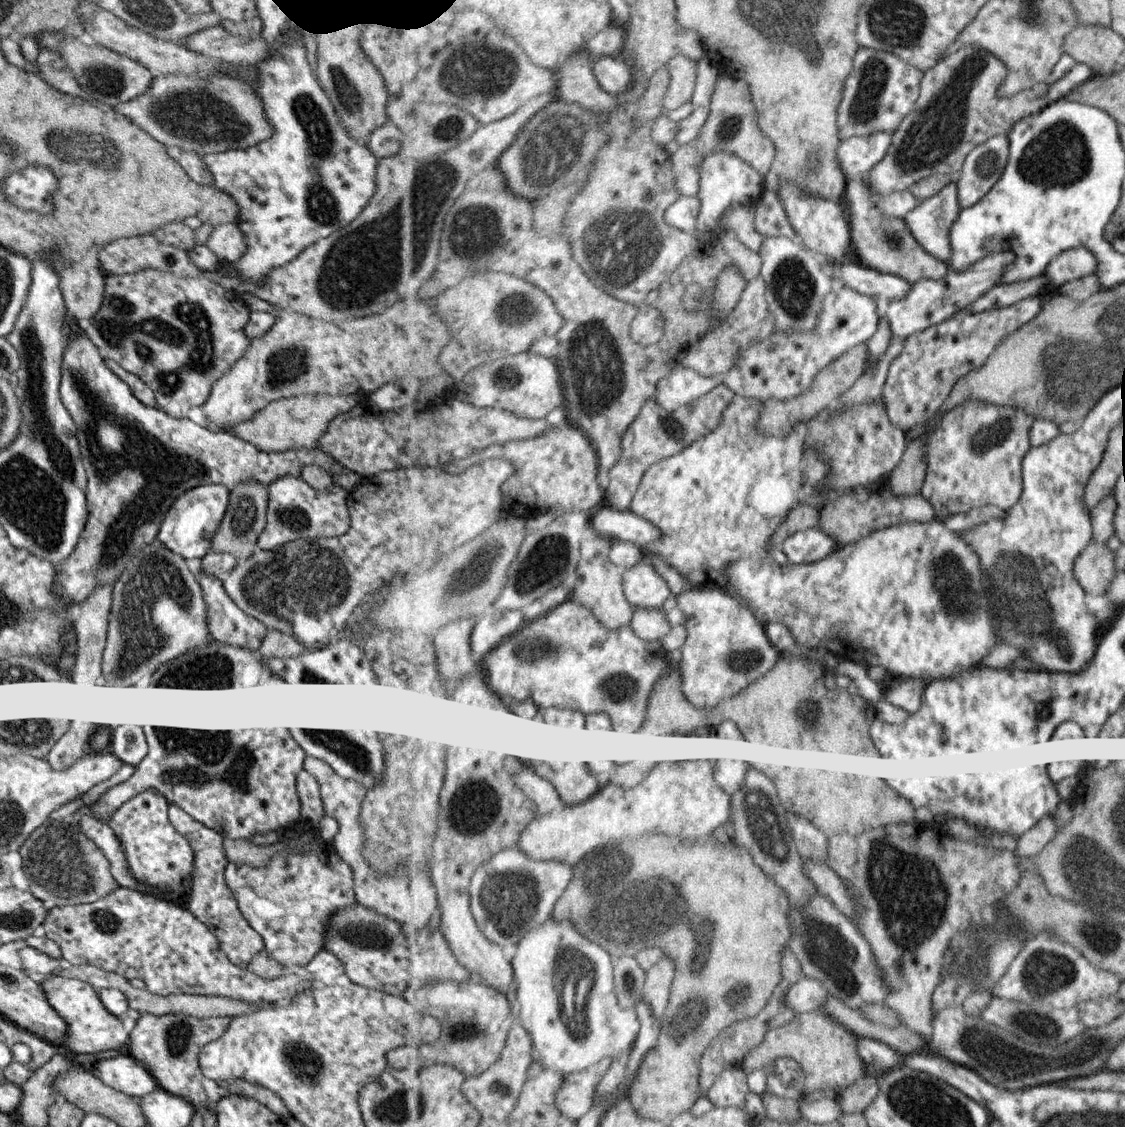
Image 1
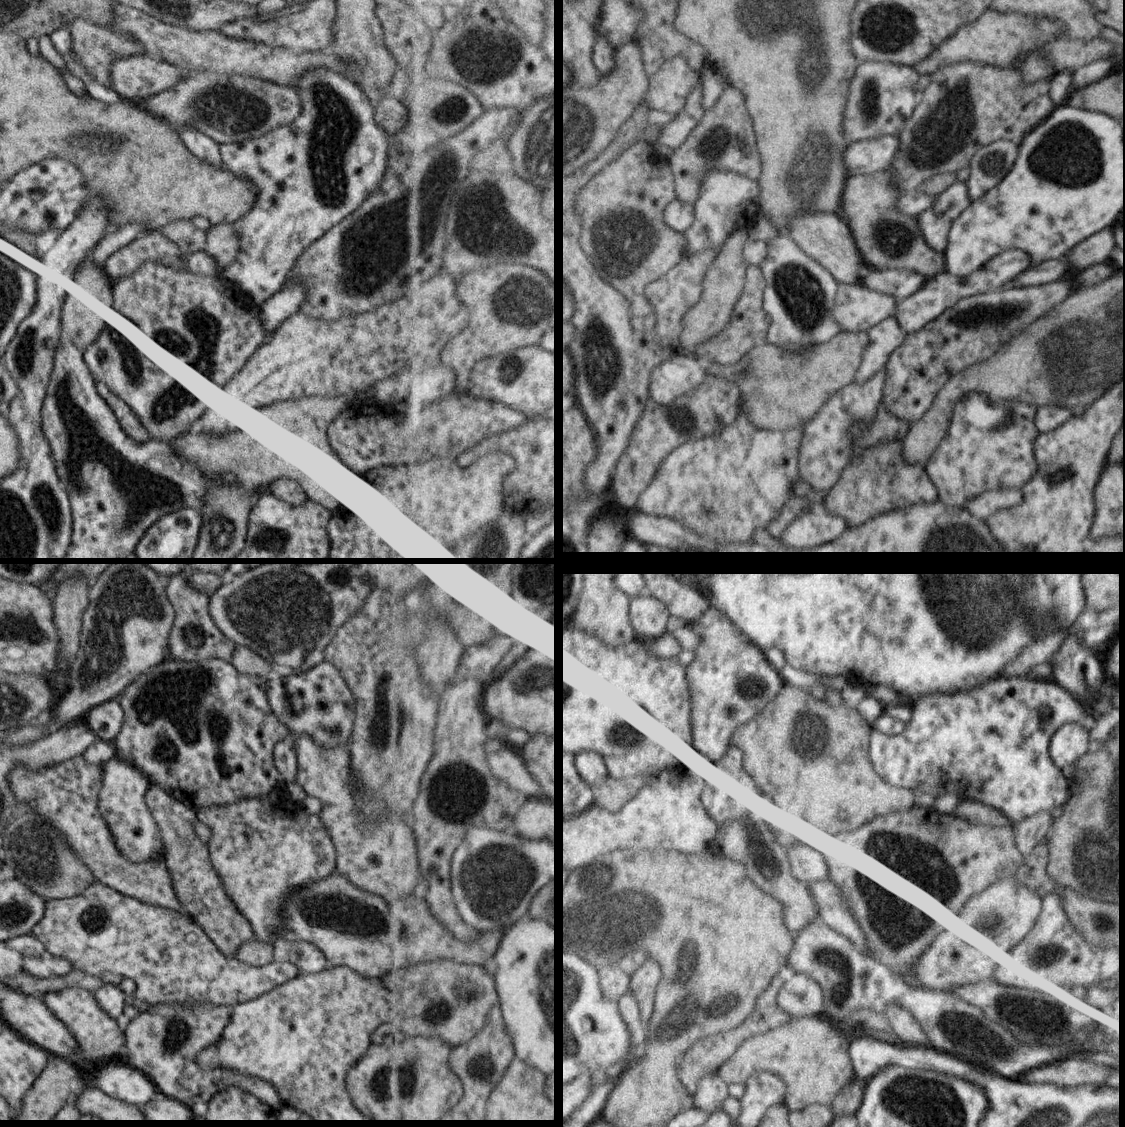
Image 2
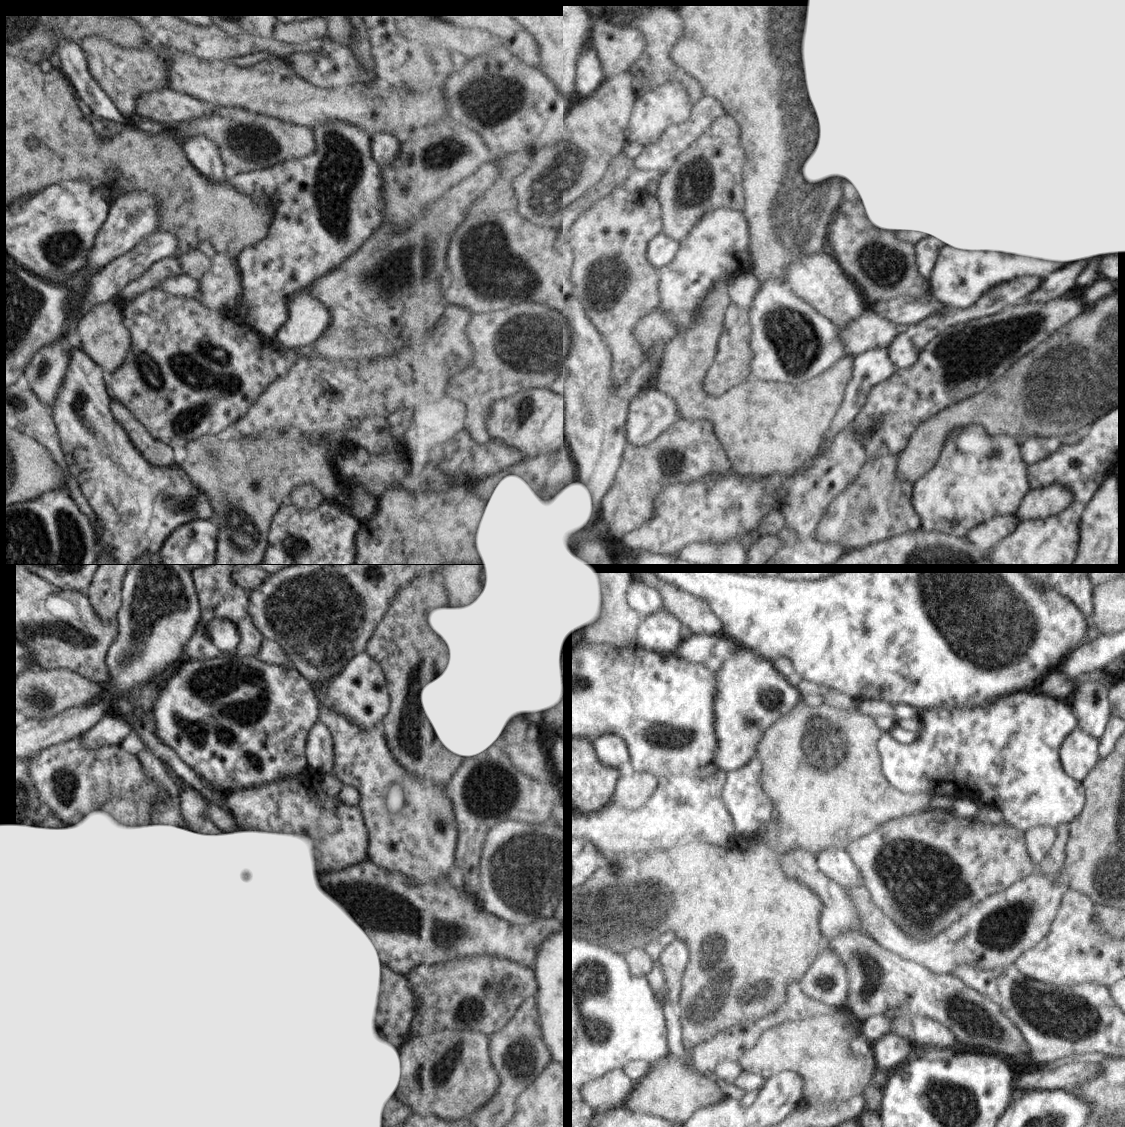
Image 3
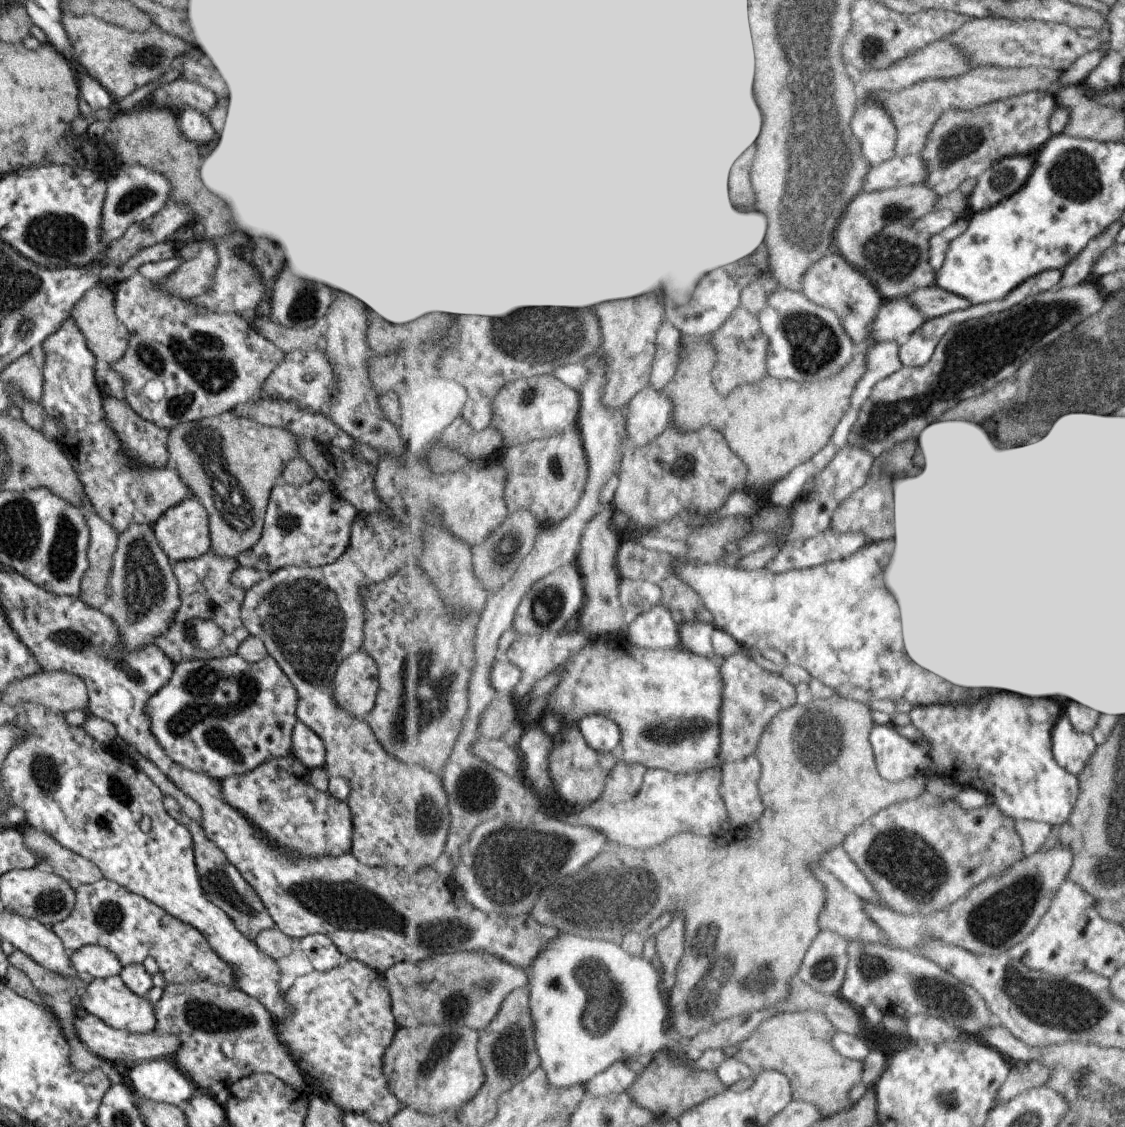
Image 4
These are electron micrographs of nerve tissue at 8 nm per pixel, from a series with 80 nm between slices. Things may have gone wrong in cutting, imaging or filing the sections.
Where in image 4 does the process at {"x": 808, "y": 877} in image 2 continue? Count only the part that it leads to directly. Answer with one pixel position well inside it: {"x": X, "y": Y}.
{"x": 838, "y": 861}

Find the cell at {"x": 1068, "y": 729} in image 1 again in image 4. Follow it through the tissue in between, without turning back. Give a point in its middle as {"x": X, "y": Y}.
{"x": 1073, "y": 750}

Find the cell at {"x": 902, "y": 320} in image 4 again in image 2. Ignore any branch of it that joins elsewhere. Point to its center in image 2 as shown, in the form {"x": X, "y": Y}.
{"x": 858, "y": 309}

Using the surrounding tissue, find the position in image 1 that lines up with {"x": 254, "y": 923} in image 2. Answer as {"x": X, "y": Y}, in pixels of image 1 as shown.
{"x": 269, "y": 935}

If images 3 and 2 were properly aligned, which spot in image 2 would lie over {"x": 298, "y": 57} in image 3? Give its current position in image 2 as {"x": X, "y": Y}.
{"x": 291, "y": 23}

